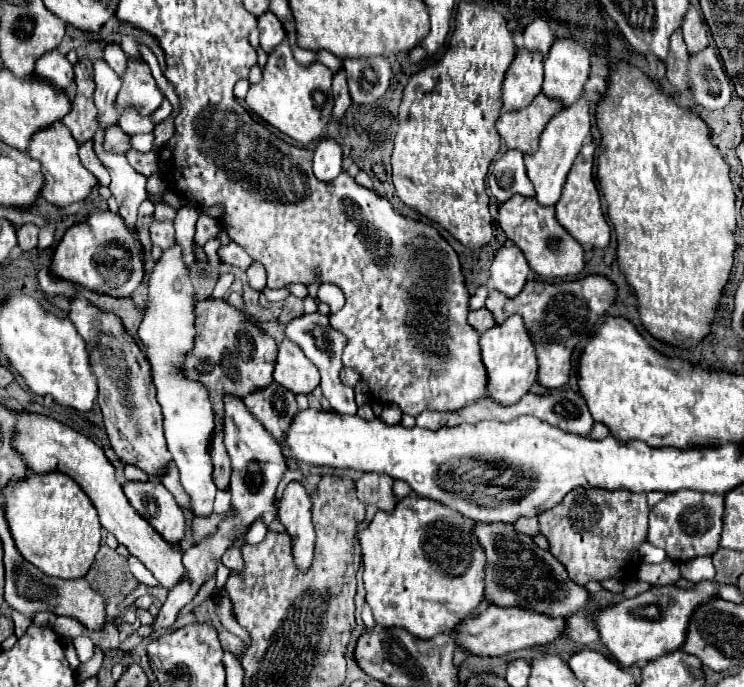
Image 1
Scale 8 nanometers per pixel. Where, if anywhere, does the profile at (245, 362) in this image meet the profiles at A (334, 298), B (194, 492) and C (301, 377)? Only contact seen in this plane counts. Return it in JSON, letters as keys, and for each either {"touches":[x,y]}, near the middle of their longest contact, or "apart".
{"A":"apart","B":{"touches":[209,395]},"C":{"touches":[275,363]}}

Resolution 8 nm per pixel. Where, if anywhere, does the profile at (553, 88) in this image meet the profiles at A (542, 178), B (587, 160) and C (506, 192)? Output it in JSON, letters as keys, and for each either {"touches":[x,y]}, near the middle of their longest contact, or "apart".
{"A":{"touches":[572,103]},"B":"apart","C":"apart"}

